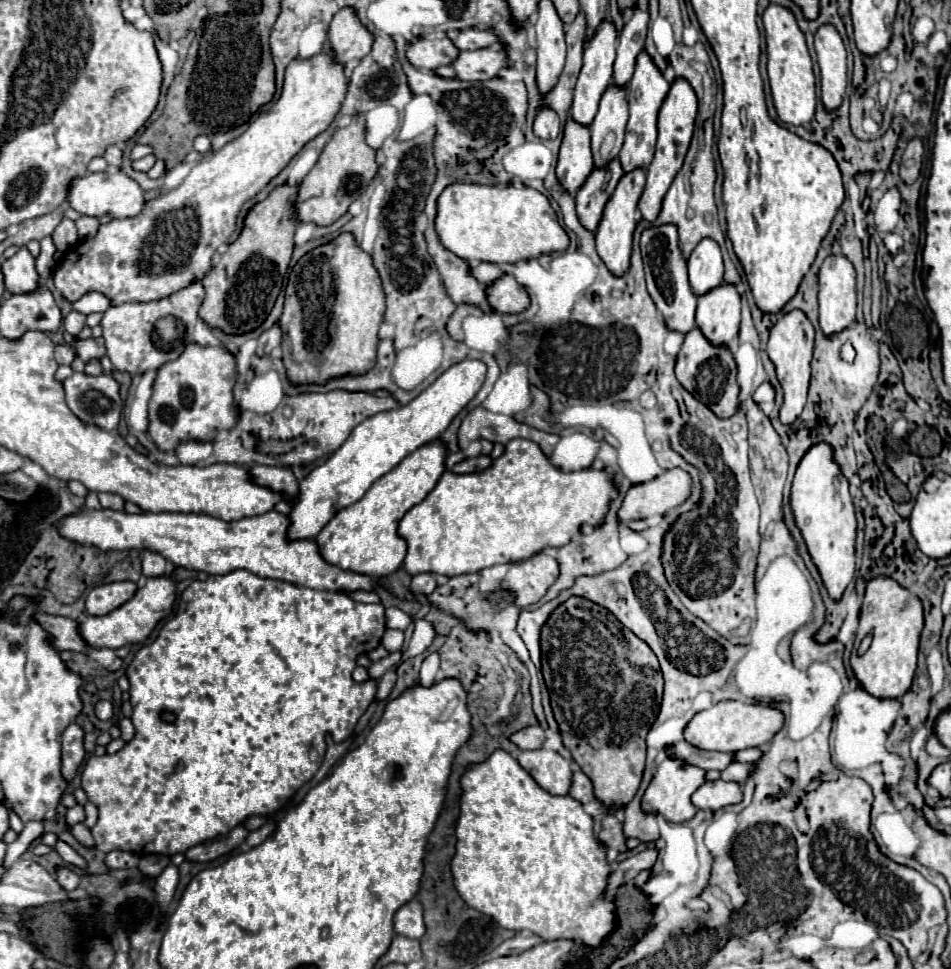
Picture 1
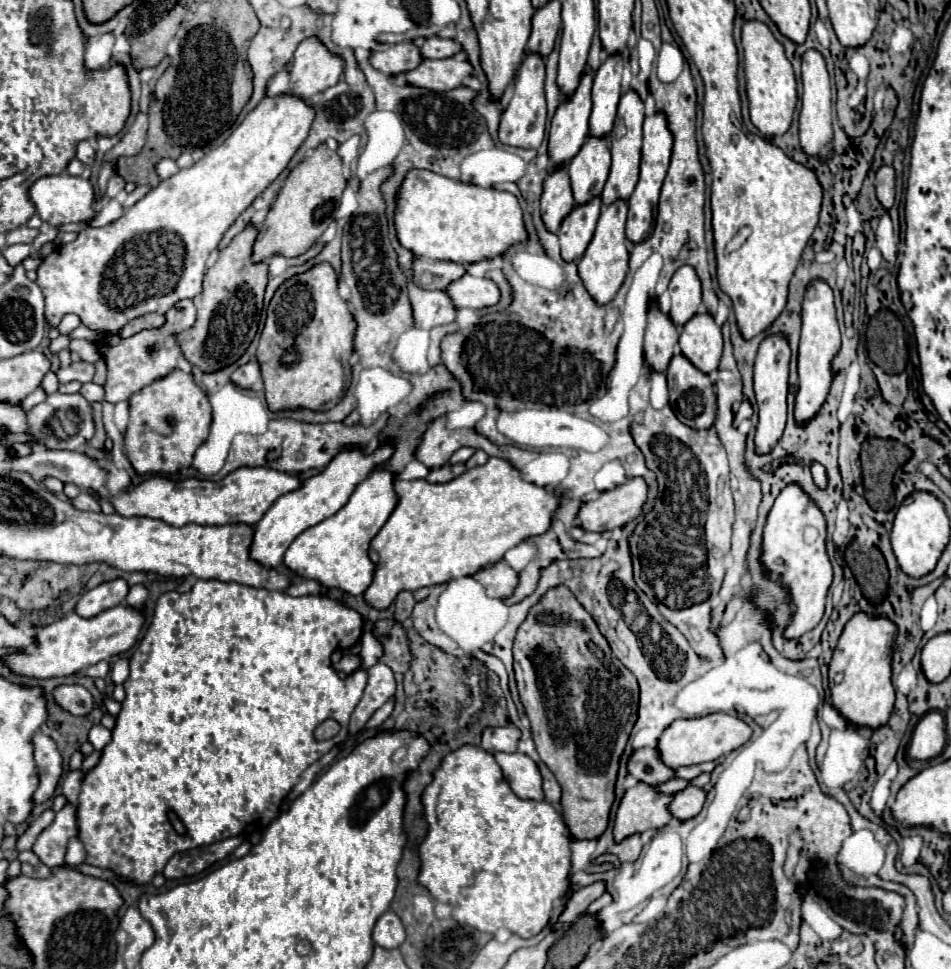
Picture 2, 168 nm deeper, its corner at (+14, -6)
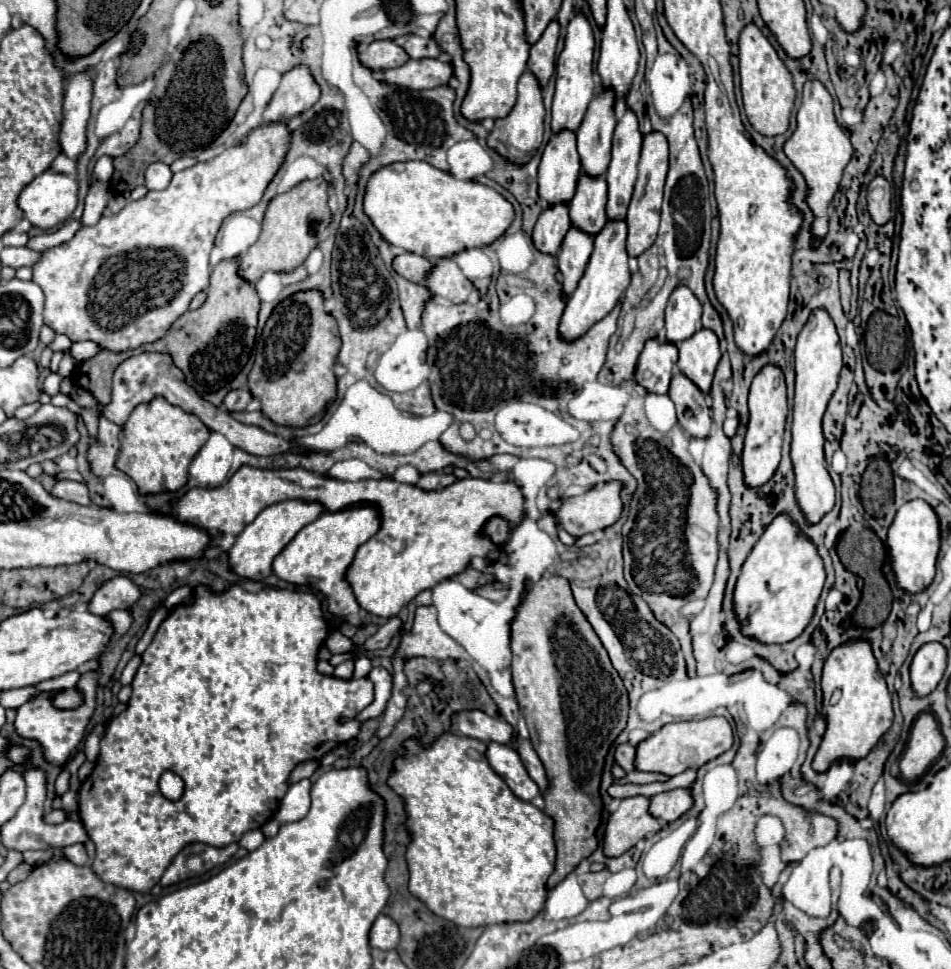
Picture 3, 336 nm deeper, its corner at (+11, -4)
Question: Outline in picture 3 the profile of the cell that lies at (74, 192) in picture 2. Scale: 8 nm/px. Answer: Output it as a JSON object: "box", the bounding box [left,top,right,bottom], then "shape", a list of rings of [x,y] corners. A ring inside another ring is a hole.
{"box":[17,171,77,231],"shape":[[[45,171],[21,191],[17,205],[33,227],[41,231],[53,229],[77,207],[77,179]]]}

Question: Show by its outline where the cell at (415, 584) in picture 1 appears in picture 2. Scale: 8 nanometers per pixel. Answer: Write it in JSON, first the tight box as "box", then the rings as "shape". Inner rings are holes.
{"box":[394,591,416,621],"shape":[[[400,591],[398,593],[398,597],[396,597],[396,601],[394,601],[394,605],[396,605],[396,611],[394,611],[394,619],[396,621],[406,621],[408,617],[410,617],[410,613],[412,613],[412,607],[416,605],[416,599],[414,599],[414,593],[412,591]]]}

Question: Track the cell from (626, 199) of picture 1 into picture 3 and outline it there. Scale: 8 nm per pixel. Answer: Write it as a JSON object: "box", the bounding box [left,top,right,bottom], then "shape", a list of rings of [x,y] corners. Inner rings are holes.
{"box":[559,221,631,341],"shape":[[[607,221],[603,227],[603,233],[595,237],[595,247],[591,253],[591,259],[587,263],[587,269],[575,289],[575,293],[567,299],[565,311],[559,321],[559,335],[565,341],[575,341],[581,335],[585,335],[597,321],[601,321],[621,299],[625,289],[629,287],[631,275],[627,267],[627,251],[625,251],[625,237],[627,237],[627,225],[625,221]]]}

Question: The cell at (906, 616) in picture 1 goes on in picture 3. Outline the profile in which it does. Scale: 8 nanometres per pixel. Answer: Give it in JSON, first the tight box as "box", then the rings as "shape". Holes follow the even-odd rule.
{"box":[811,639,893,773],"shape":[[[859,639],[845,647],[835,647],[823,667],[821,675],[821,689],[823,689],[823,715],[827,721],[825,735],[821,739],[819,751],[811,763],[817,773],[825,773],[837,759],[847,759],[851,763],[867,757],[867,753],[875,747],[879,737],[891,727],[893,723],[893,707],[891,695],[875,665],[875,657],[871,657],[871,645]],[[839,689],[841,699],[837,705],[829,705],[831,693]]]}

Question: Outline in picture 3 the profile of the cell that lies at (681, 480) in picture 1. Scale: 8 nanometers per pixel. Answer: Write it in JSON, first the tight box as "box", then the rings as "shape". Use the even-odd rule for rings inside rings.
{"box":[553,481,623,535],"shape":[[[609,481],[595,485],[585,495],[569,497],[553,511],[557,525],[569,535],[585,535],[613,525],[623,511],[621,483]]]}

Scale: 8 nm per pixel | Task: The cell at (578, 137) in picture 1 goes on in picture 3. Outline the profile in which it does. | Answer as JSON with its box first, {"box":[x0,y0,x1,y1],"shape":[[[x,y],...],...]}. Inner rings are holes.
{"box":[533,203,569,255],"shape":[[[559,203],[553,207],[547,207],[533,229],[533,245],[537,251],[547,253],[547,255],[557,255],[563,237],[569,231],[569,221],[567,221],[567,205]]]}

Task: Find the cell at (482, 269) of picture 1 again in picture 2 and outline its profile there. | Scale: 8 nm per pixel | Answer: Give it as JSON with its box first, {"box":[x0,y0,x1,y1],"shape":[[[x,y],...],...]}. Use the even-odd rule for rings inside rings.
{"box":[414,259,466,289],"shape":[[[416,259],[414,261],[414,283],[422,289],[448,289],[450,283],[458,281],[466,273],[466,267],[450,261],[430,261]]]}

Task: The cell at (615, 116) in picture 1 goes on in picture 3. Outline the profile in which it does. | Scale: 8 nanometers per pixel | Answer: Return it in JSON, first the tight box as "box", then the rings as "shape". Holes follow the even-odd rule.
{"box":[569,173,607,237],"shape":[[[581,173],[577,193],[569,203],[571,227],[595,237],[607,223],[605,215],[607,203],[607,183],[605,179],[593,179]]]}

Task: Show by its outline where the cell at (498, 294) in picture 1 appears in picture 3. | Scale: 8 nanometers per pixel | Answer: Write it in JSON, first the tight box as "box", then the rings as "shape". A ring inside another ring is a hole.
{"box":[423,257,473,303],"shape":[[[449,257],[433,261],[433,267],[429,269],[423,285],[435,297],[443,297],[451,303],[463,303],[469,297],[469,293],[473,291],[469,279],[465,279],[465,275],[457,267],[457,263]]]}

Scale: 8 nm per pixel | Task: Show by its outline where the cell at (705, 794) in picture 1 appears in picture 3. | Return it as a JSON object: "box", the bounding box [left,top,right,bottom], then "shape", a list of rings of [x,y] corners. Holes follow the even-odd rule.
{"box":[649,789,691,823],"shape":[[[687,789],[665,791],[649,799],[649,813],[665,823],[677,821],[689,807],[691,807],[691,795],[687,793]]]}

